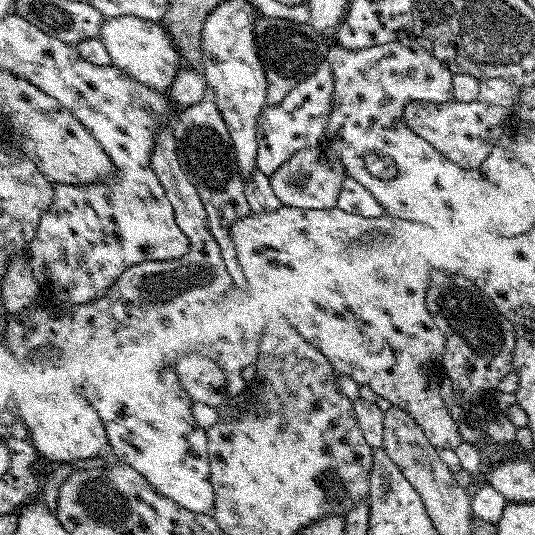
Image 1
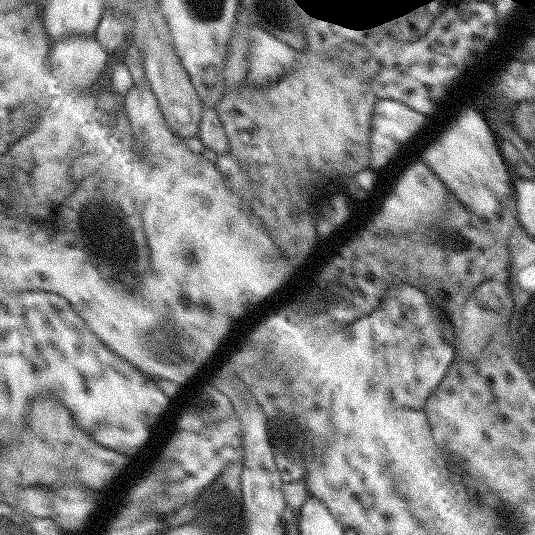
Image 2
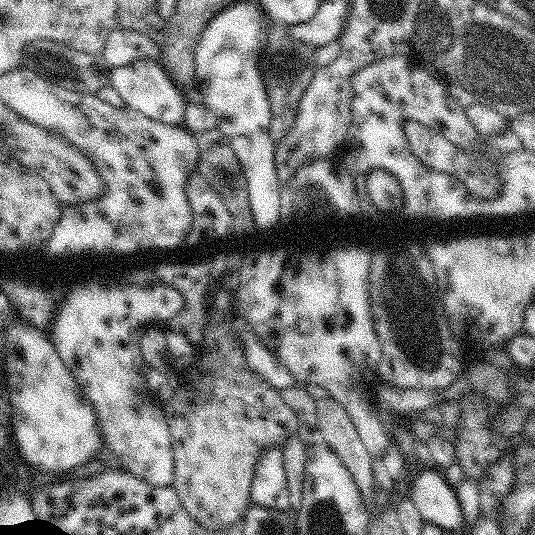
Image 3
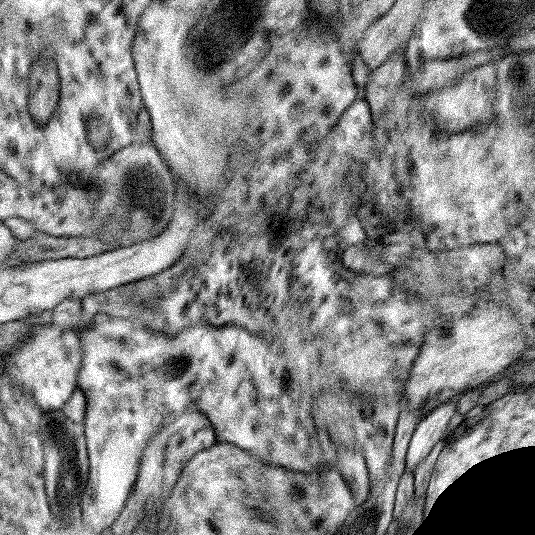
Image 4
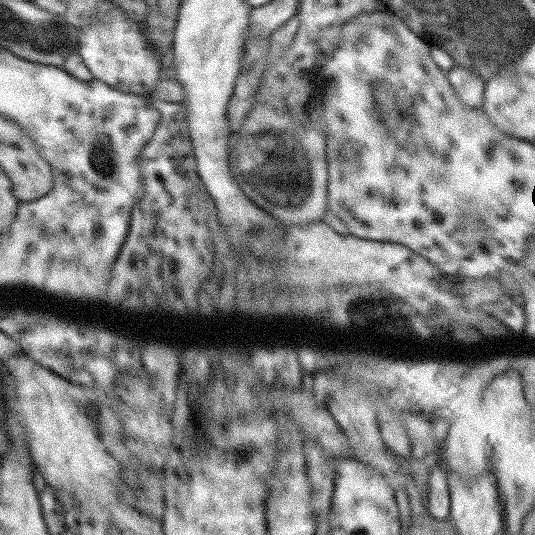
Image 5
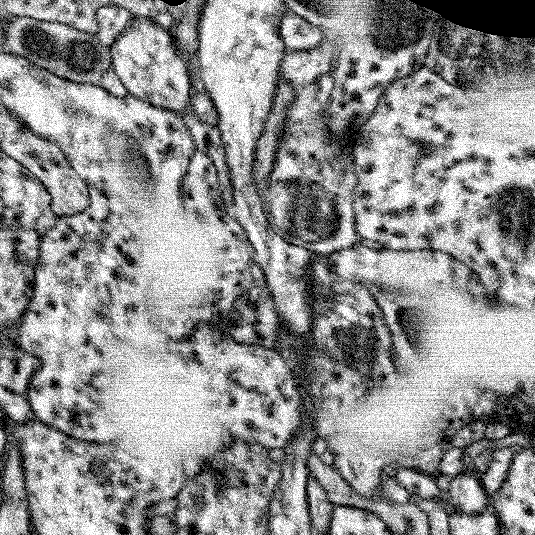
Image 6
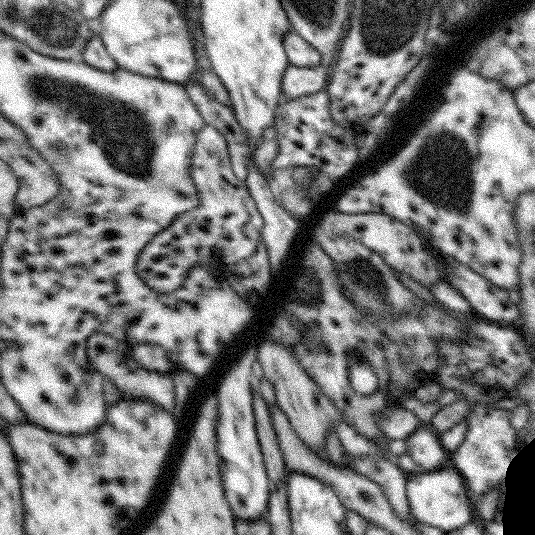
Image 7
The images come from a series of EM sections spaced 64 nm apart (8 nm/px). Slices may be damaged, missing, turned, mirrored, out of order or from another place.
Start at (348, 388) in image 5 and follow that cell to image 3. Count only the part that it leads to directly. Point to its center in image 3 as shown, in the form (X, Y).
(336, 424)

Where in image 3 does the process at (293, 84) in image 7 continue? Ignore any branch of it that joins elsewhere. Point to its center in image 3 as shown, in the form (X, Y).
(329, 24)

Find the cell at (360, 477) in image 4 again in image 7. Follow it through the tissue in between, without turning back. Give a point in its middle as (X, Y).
(66, 259)

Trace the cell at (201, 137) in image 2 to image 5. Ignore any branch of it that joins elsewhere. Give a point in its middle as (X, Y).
(319, 425)

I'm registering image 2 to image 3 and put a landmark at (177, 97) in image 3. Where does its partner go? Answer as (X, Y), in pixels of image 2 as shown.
(300, 523)

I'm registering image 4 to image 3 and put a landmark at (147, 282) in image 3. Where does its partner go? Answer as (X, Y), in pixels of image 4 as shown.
(299, 296)

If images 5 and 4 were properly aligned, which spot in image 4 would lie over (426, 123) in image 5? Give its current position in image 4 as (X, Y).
(28, 56)

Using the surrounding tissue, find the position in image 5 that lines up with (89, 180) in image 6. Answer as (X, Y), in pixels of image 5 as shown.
(51, 161)

